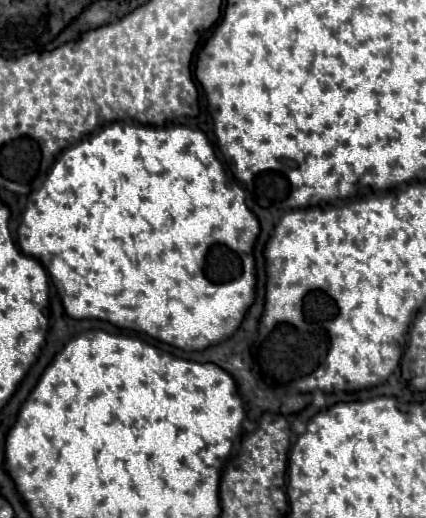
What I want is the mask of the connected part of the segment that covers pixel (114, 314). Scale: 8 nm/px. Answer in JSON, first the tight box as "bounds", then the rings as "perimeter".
{"bounds":[18,121,260,351],"perimeter":[[[116,121],[100,127],[96,133],[80,141],[78,145],[66,149],[52,167],[52,173],[44,181],[44,185],[34,193],[24,211],[22,225],[18,227],[18,245],[26,255],[34,255],[50,273],[58,293],[62,297],[64,309],[74,319],[96,317],[110,321],[116,327],[142,331],[154,339],[180,347],[184,351],[206,349],[208,345],[216,345],[222,339],[230,337],[242,323],[248,307],[254,303],[254,287],[256,287],[256,261],[254,261],[254,243],[260,233],[260,223],[256,215],[246,207],[246,193],[234,177],[228,177],[216,151],[208,137],[202,131],[173,124],[168,127],[152,127],[140,123]]]}

